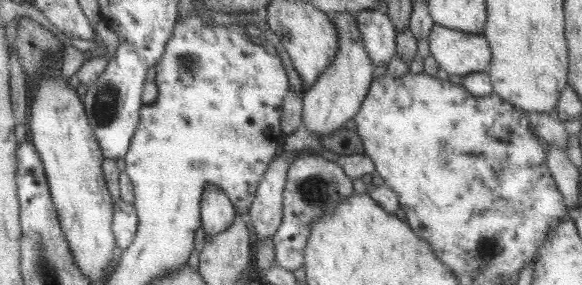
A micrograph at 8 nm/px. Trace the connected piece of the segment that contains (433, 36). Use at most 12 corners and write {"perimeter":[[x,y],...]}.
{"perimeter":[[434,24],[431,57],[447,75],[485,72],[482,33]]}

